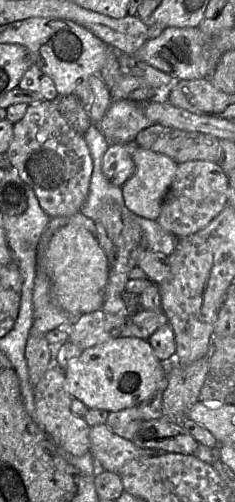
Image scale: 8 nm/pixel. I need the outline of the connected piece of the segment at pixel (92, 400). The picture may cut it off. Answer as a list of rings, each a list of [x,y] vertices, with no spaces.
[[[115,337],[88,347],[78,357],[69,360],[64,373],[72,398],[79,399],[89,409],[104,409],[108,412],[137,406],[149,399],[157,389],[164,391],[167,385],[163,363],[154,355],[148,340],[137,337]]]

